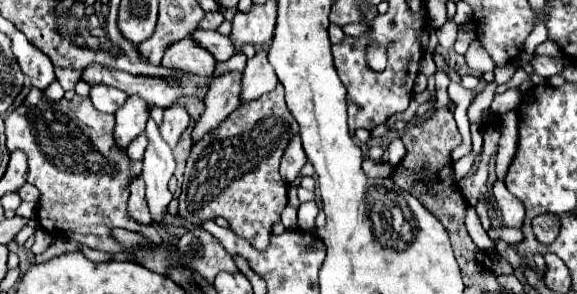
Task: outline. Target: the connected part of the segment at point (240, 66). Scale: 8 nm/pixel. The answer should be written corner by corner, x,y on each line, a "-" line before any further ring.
235,53
229,61
225,63
217,63
217,71
213,77
221,75
221,71
243,71
245,64
247,62
247,57
243,53

